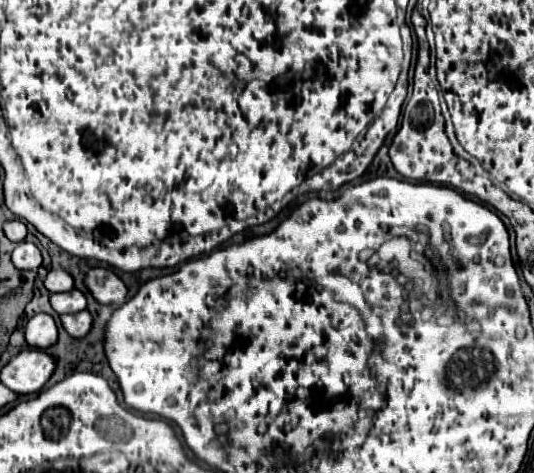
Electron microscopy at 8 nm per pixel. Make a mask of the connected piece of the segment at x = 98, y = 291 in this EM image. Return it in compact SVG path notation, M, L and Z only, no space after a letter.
M95 267L85 275L85 285L101 305L123 303L127 299L125 283L109 269Z

